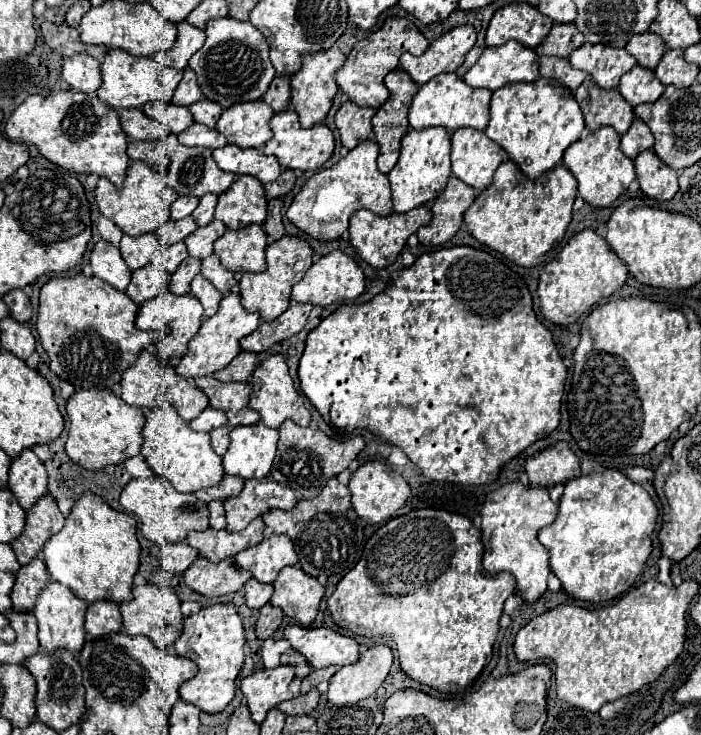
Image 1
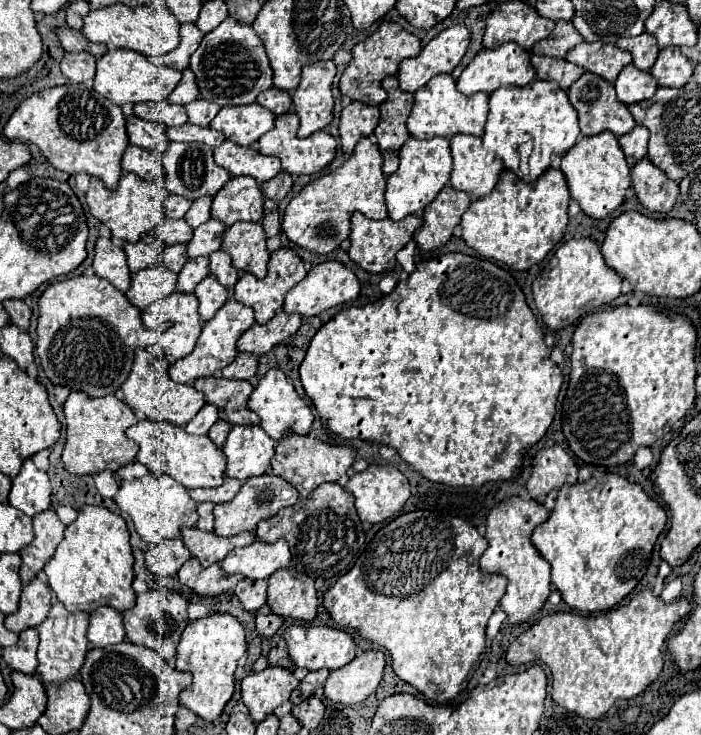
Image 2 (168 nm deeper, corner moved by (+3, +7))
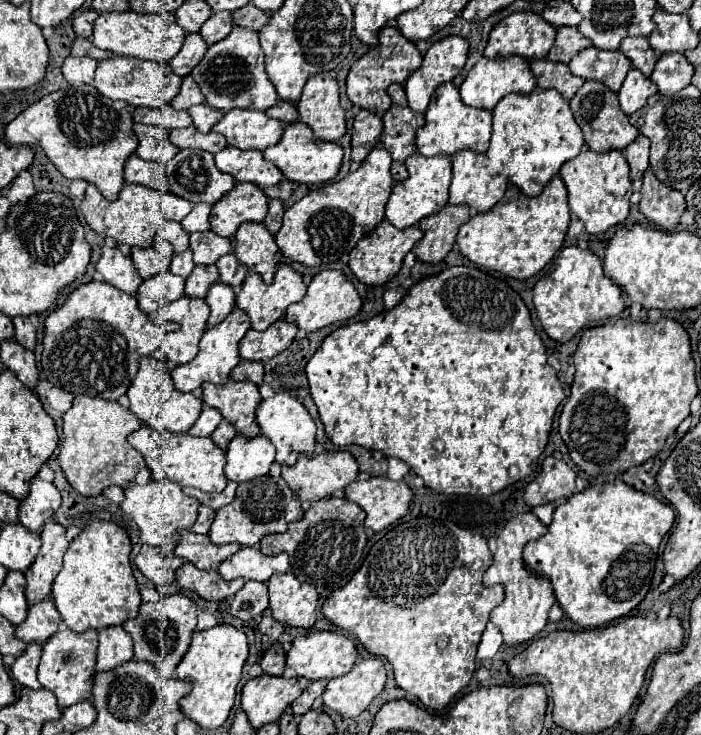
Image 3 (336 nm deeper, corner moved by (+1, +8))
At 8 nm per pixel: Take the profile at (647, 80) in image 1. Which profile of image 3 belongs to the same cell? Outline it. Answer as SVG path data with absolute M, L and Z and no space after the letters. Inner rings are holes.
M630 69L626 79L624 79L624 85L618 93L618 99L620 99L620 109L626 113L626 115L632 115L634 111L642 109L648 101L650 95L654 95L658 89L656 85L644 77L638 69Z

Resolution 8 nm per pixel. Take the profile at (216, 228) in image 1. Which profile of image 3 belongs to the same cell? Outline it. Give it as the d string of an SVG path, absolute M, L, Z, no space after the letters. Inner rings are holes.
M212 231L192 233L190 251L194 255L196 265L214 265L222 255L230 253L230 239L218 237Z

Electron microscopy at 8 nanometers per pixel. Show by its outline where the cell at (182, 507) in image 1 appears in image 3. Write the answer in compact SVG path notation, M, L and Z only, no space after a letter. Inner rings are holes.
M164 479L164 481L150 481L148 485L130 485L124 489L126 499L122 501L122 511L138 525L140 539L146 545L162 545L164 541L178 541L178 535L184 529L190 529L196 521L198 501L194 497L188 497L182 493L180 485Z

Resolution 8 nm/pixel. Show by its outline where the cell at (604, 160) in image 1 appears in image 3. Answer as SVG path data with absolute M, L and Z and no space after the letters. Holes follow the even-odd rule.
M584 149L578 157L568 161L568 165L562 165L560 177L568 189L570 209L584 223L588 233L592 235L604 233L606 229L622 223L628 217L630 195L632 195L632 183L628 171L630 169L622 151L592 153L590 149Z

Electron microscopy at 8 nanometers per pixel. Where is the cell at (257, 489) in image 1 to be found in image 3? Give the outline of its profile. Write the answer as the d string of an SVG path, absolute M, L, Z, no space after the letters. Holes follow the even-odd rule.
M270 475L256 477L256 481L240 483L236 489L236 497L230 505L220 507L210 527L210 541L216 545L224 543L240 543L242 547L254 547L260 543L264 535L270 533L284 533L290 523L302 519L304 511L298 497L288 489L282 479L272 479Z

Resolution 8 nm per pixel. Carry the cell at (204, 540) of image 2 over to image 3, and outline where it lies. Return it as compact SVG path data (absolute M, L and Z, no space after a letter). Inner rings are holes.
M192 531L180 533L180 541L174 549L174 553L190 563L194 563L198 569L218 569L218 565L234 555L240 549L236 543L226 543L226 545L214 545L208 535L196 535Z

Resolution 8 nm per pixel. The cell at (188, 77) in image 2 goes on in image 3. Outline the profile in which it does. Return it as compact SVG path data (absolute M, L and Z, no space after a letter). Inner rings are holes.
M188 75L188 77L182 79L182 89L180 89L180 93L172 99L170 105L172 105L174 109L190 109L190 107L200 105L200 103L204 103L204 101L206 101L206 99L204 99L198 83Z

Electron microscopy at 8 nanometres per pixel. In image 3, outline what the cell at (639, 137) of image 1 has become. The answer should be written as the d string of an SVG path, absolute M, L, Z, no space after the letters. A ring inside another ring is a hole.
M640 135L628 149L624 149L624 157L630 165L630 179L632 181L642 179L642 175L646 173L646 169L648 169L648 151L650 151L650 145L648 145L648 139L644 135Z

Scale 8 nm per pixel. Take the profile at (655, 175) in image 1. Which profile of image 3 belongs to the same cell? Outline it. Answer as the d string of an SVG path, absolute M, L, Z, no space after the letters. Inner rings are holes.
M652 169L642 177L642 201L640 211L656 225L672 231L680 223L680 215L684 213L684 195L680 191L672 191L666 185L656 181Z

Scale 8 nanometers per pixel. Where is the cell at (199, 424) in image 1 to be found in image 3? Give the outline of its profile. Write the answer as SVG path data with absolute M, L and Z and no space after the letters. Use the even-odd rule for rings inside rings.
M204 405L200 417L196 419L196 423L192 425L192 429L190 429L188 433L194 435L194 437L208 437L208 435L218 427L220 421L222 421L220 411L218 411L218 409L212 409L212 407L208 407L208 405Z

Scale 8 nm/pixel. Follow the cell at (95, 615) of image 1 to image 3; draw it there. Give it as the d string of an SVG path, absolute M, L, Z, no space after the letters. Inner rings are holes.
M122 627L98 631L98 661L96 671L110 671L134 657L134 643Z

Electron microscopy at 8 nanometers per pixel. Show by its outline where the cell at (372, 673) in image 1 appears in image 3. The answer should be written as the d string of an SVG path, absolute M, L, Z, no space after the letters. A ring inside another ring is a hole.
M362 659L350 673L332 679L322 693L324 707L342 717L358 717L384 689L386 669L380 659Z

